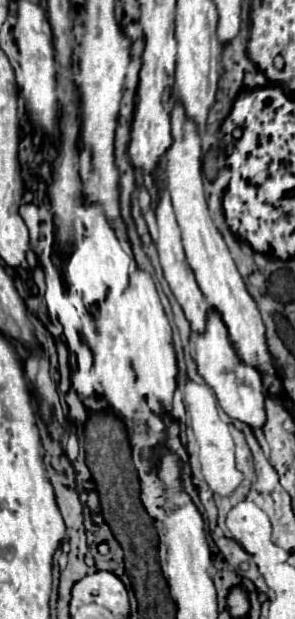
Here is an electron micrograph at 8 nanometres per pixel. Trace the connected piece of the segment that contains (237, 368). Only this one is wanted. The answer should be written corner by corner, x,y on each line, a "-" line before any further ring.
218,312
208,314
206,332
196,338
196,364
198,364
198,372
202,374
206,384
214,390
220,408
232,420
240,420
240,422
248,424
254,432
264,428
264,424
266,424
266,406
264,406
262,376
254,368
242,364
236,358
234,348
232,348
232,344
228,340
226,326
222,324

